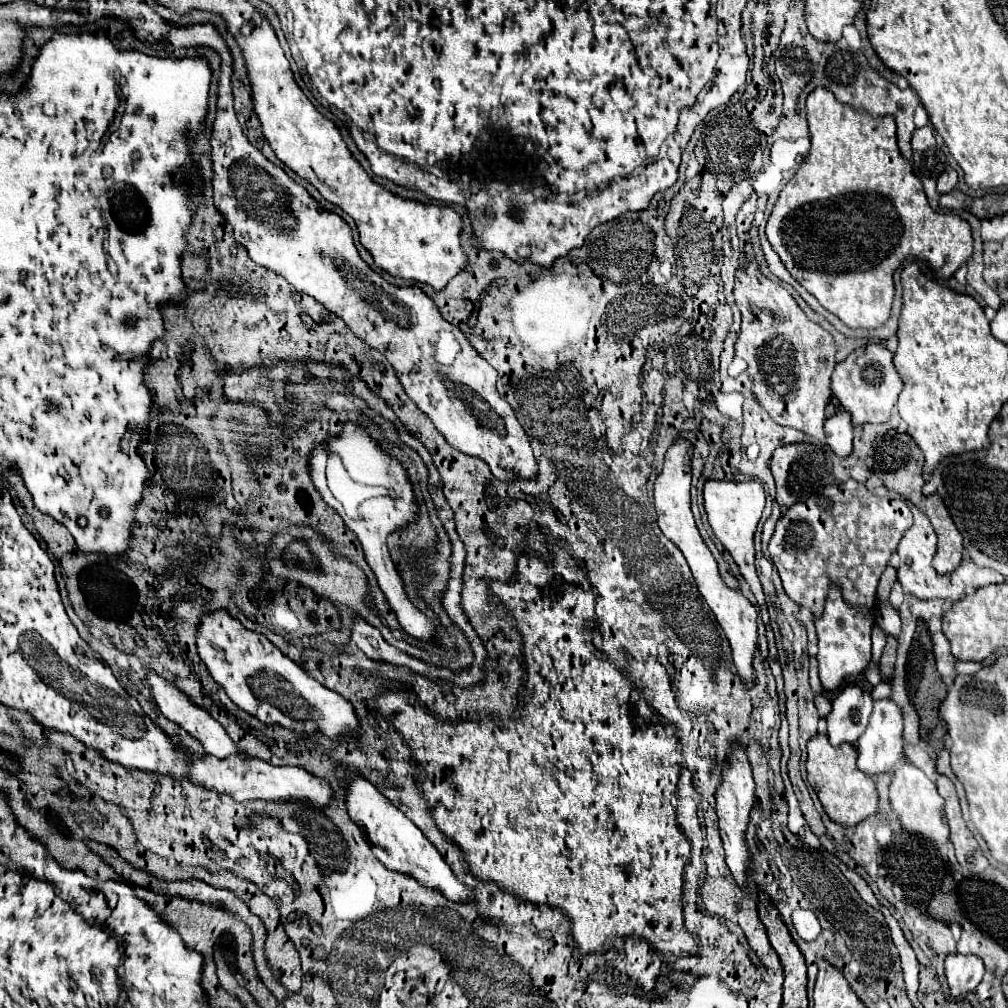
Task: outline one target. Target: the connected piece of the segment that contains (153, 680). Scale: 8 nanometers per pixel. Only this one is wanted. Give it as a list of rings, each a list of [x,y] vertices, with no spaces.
[[[148,669],[146,671],[146,677],[148,677],[148,687],[150,687],[150,691],[152,691],[152,697],[154,697],[154,701],[158,703],[158,707],[160,707],[160,711],[170,719],[170,721],[174,721],[174,723],[178,723],[180,727],[184,727],[190,735],[194,735],[200,743],[202,743],[202,747],[204,747],[204,751],[208,753],[208,755],[214,755],[214,757],[228,757],[230,753],[236,753],[236,745],[232,743],[232,739],[226,735],[226,731],[224,731],[224,727],[208,713],[208,711],[204,711],[202,707],[198,707],[182,689],[178,689],[174,683],[170,683],[168,679],[162,679],[154,669]]]

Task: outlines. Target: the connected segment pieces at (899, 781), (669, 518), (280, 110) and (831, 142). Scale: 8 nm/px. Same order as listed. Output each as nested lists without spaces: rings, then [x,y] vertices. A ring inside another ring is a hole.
[[[902,761],[894,771],[894,777],[890,783],[890,803],[892,803],[892,809],[898,813],[898,819],[904,829],[914,831],[926,839],[932,839],[938,845],[948,841],[950,829],[944,819],[944,799],[940,797],[936,785],[910,761]]]
[[[678,437],[670,445],[670,449],[666,451],[664,469],[660,471],[660,475],[654,481],[654,505],[656,505],[656,513],[658,513],[658,527],[684,553],[688,565],[692,569],[692,575],[696,579],[700,595],[706,599],[708,607],[716,615],[722,631],[726,633],[726,637],[730,641],[732,657],[734,657],[734,663],[738,667],[740,677],[744,679],[746,685],[752,685],[752,681],[754,681],[752,655],[756,651],[756,637],[758,637],[756,619],[758,619],[758,613],[756,613],[754,605],[744,595],[736,593],[734,589],[730,589],[722,583],[722,579],[718,575],[716,559],[712,557],[712,553],[708,551],[708,547],[704,545],[704,541],[702,541],[702,537],[696,529],[696,523],[694,523],[694,517],[692,517],[692,511],[690,511],[690,479],[692,479],[690,457],[692,457],[692,453],[694,453],[694,445],[684,437]]]
[[[262,23],[260,27],[256,27],[256,41],[248,41],[248,69],[254,81],[254,111],[262,123],[262,131],[270,141],[276,157],[286,167],[294,169],[300,177],[310,181],[322,193],[324,199],[342,207],[342,211],[346,211],[356,221],[360,231],[360,243],[372,253],[378,267],[382,267],[384,271],[396,277],[428,283],[436,291],[444,289],[450,279],[454,279],[458,273],[462,273],[468,267],[468,257],[460,243],[462,217],[452,207],[424,205],[420,201],[398,197],[370,179],[370,175],[364,171],[364,167],[354,159],[354,155],[346,147],[338,125],[322,117],[298,87],[294,73],[290,69],[290,63],[284,57],[284,51],[270,23]]]
[[[816,87],[808,95],[806,109],[812,147],[798,173],[782,189],[766,223],[766,237],[792,277],[796,277],[822,307],[852,329],[876,329],[890,317],[896,295],[896,269],[906,259],[918,259],[926,261],[938,279],[948,281],[972,257],[970,225],[954,213],[940,215],[930,209],[922,181],[898,151],[894,117],[854,113],[852,107],[838,103],[826,87]]]

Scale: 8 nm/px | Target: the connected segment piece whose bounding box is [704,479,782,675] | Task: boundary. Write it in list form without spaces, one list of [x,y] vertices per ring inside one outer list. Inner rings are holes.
[[[710,479],[704,485],[704,507],[706,507],[706,515],[708,515],[708,523],[714,531],[714,535],[722,541],[722,545],[726,547],[726,551],[732,555],[732,559],[736,561],[736,565],[740,567],[742,577],[748,581],[758,605],[760,605],[760,617],[766,625],[766,637],[768,637],[768,659],[770,659],[770,669],[772,675],[782,675],[780,663],[776,661],[776,645],[774,645],[774,633],[768,621],[768,607],[764,603],[764,591],[762,591],[762,583],[756,575],[756,553],[754,553],[754,533],[760,521],[760,515],[764,511],[764,489],[758,481],[744,481],[744,483],[736,483],[736,481],[714,481]]]

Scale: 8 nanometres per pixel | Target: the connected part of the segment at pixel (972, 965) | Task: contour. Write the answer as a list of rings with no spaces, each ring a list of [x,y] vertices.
[[[948,953],[946,955],[946,979],[952,991],[952,997],[958,997],[966,991],[974,991],[984,975],[984,963],[976,955]]]

